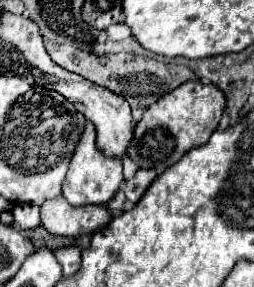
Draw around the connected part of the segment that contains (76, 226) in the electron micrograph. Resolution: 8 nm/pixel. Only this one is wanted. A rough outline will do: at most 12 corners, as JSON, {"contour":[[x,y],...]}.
{"contour":[[63,195],[41,205],[53,235],[91,235],[111,221],[103,205],[73,207]]}

